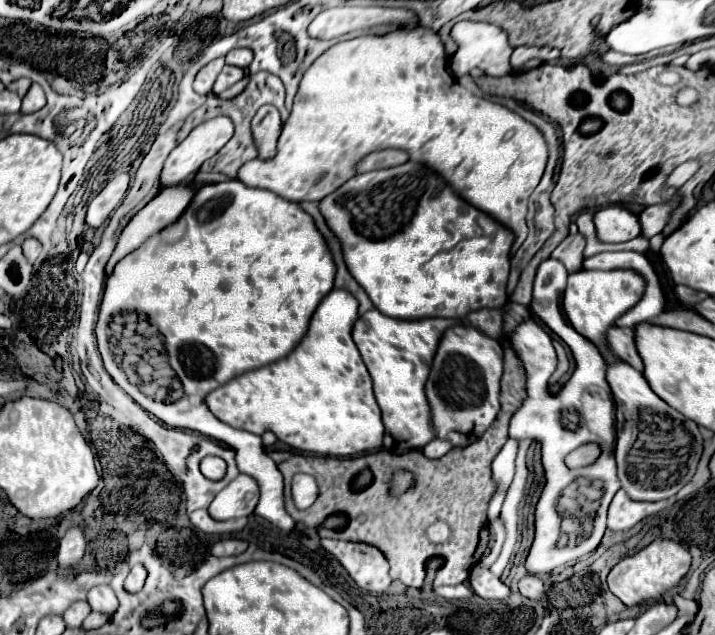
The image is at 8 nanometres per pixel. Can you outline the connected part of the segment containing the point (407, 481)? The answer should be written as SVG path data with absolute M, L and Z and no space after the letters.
M397 471L393 475L393 493L403 493L405 489L411 487L411 481L413 481L413 475L407 473L407 471Z

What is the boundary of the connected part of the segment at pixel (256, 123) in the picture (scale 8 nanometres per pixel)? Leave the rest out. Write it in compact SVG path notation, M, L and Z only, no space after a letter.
M263 105L251 123L251 133L259 151L259 157L269 159L275 155L275 145L281 135L281 115L275 105Z

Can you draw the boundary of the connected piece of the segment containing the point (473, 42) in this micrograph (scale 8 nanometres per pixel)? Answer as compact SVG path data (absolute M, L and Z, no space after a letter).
M459 21L451 29L451 37L457 43L457 53L449 61L449 67L455 77L463 77L471 69L481 69L491 77L505 77L511 73L509 57L513 49L507 43L507 33L501 31L497 25L479 23L479 21Z

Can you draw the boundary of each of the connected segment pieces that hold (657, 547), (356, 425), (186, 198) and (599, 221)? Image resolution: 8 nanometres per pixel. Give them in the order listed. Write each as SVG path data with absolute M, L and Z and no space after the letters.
M655 539L651 545L647 545L645 549L641 549L633 557L621 559L611 569L611 573L607 577L607 583L609 583L611 593L615 593L627 607L635 607L643 601L659 599L669 589L677 587L681 583L681 579L687 575L689 567L691 567L691 553L687 549L683 549L675 541Z
M333 289L317 307L315 315L311 317L311 325L307 335L301 343L283 359L269 363L261 369L243 373L225 385L213 389L205 403L209 411L223 423L243 429L255 435L263 431L273 431L277 439L293 449L317 453L317 455L331 455L331 457L349 457L355 453L371 451L381 447L383 425L381 425L381 411L373 397L371 377L367 373L365 363L351 339L353 323L357 321L357 299L345 289Z
M191 185L169 187L163 193L159 193L155 199L151 199L143 209L139 209L119 237L119 243L105 267L107 277L113 273L113 267L117 265L119 259L133 253L133 249L139 249L151 235L175 223L179 215L185 211L185 207L189 205L193 193L195 189Z
M619 205L599 209L595 213L597 235L605 243L623 243L641 235L639 217Z

